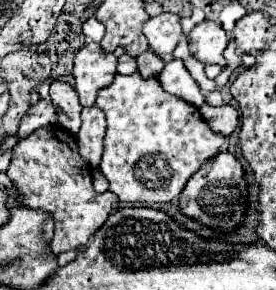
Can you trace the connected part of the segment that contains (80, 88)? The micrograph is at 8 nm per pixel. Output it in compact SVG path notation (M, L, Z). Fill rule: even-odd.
M87 43L75 53L75 89L83 107L93 107L99 89L111 85L117 75L117 57L101 49L99 43Z

